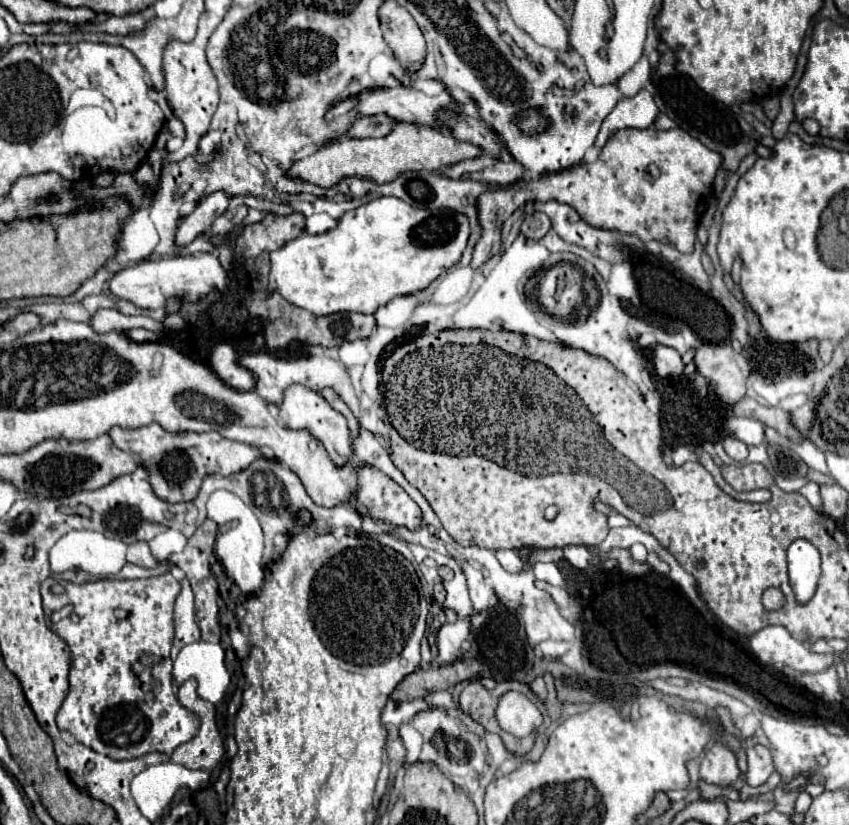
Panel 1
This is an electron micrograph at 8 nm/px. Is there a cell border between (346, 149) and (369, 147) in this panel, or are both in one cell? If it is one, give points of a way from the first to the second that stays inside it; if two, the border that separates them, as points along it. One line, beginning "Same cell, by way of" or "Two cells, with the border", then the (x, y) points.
Same cell, by way of (347, 147)

